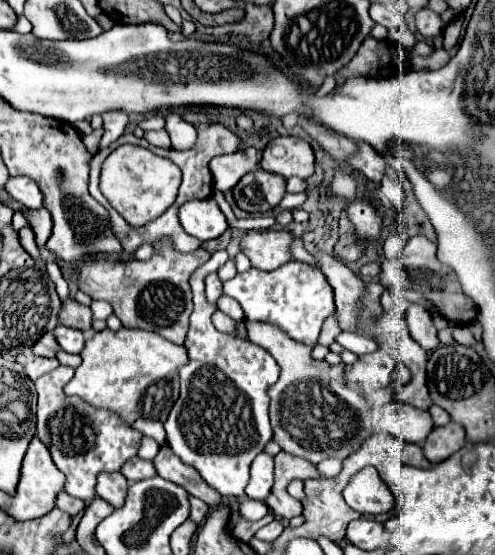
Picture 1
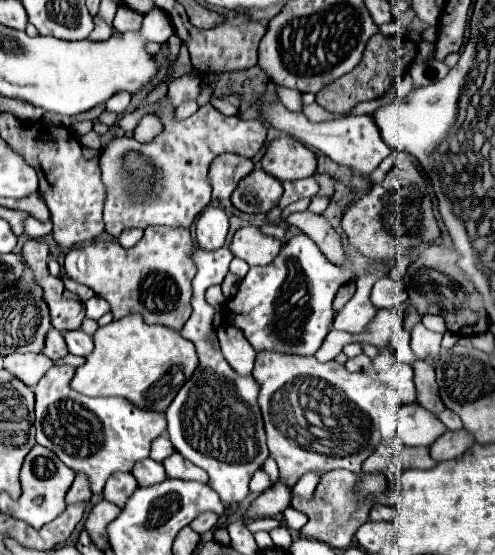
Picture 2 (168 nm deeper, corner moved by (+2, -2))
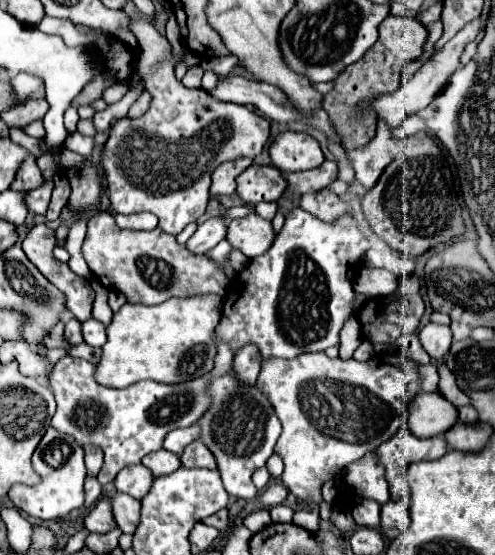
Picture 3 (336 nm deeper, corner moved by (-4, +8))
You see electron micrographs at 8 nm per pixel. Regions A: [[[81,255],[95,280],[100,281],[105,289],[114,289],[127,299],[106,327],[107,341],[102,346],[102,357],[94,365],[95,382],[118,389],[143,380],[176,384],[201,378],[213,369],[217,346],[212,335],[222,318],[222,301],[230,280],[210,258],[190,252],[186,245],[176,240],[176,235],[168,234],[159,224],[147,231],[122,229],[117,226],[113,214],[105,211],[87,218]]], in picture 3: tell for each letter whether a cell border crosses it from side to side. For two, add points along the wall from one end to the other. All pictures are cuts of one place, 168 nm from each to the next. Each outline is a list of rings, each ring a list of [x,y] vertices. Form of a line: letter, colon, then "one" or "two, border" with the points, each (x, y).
A: two, border (222, 298), (214, 293), (205, 293), (189, 297), (170, 297), (155, 304), (127, 303)

